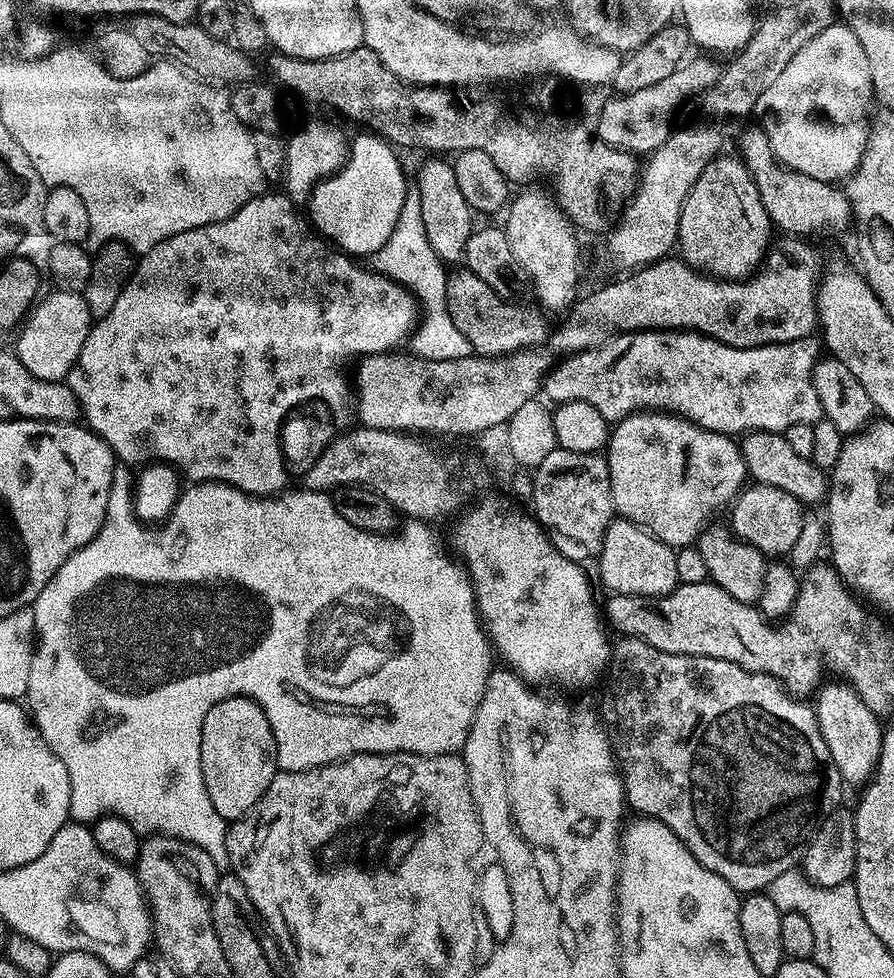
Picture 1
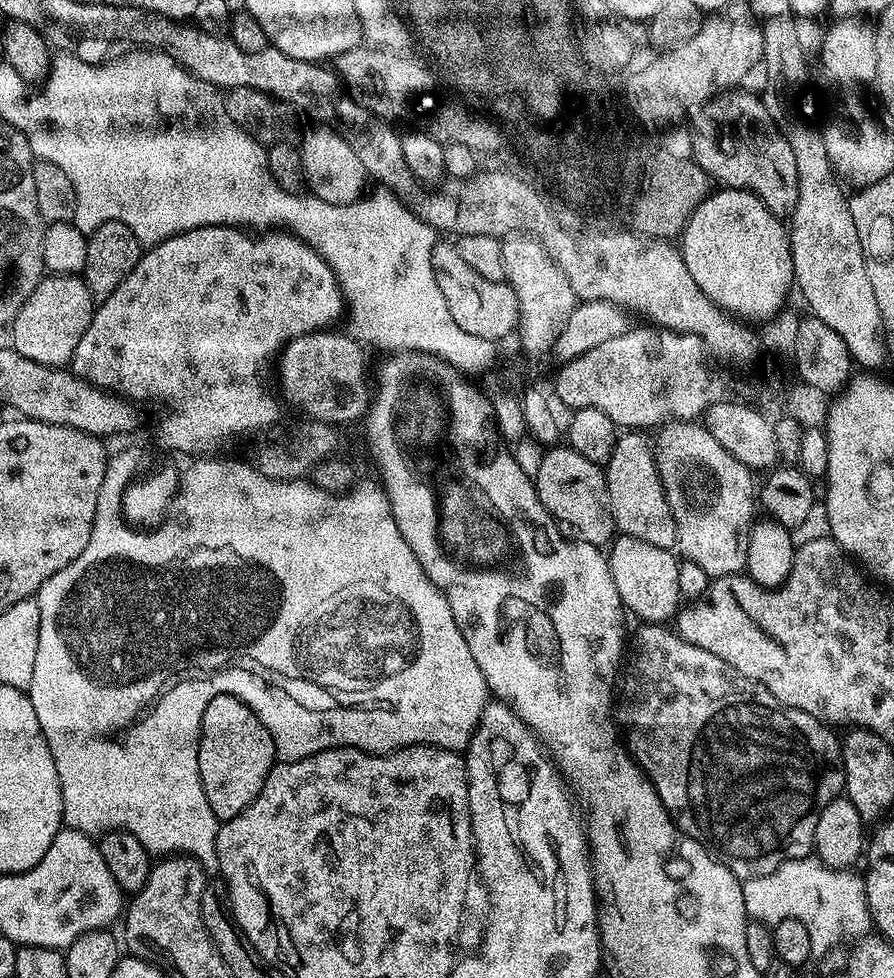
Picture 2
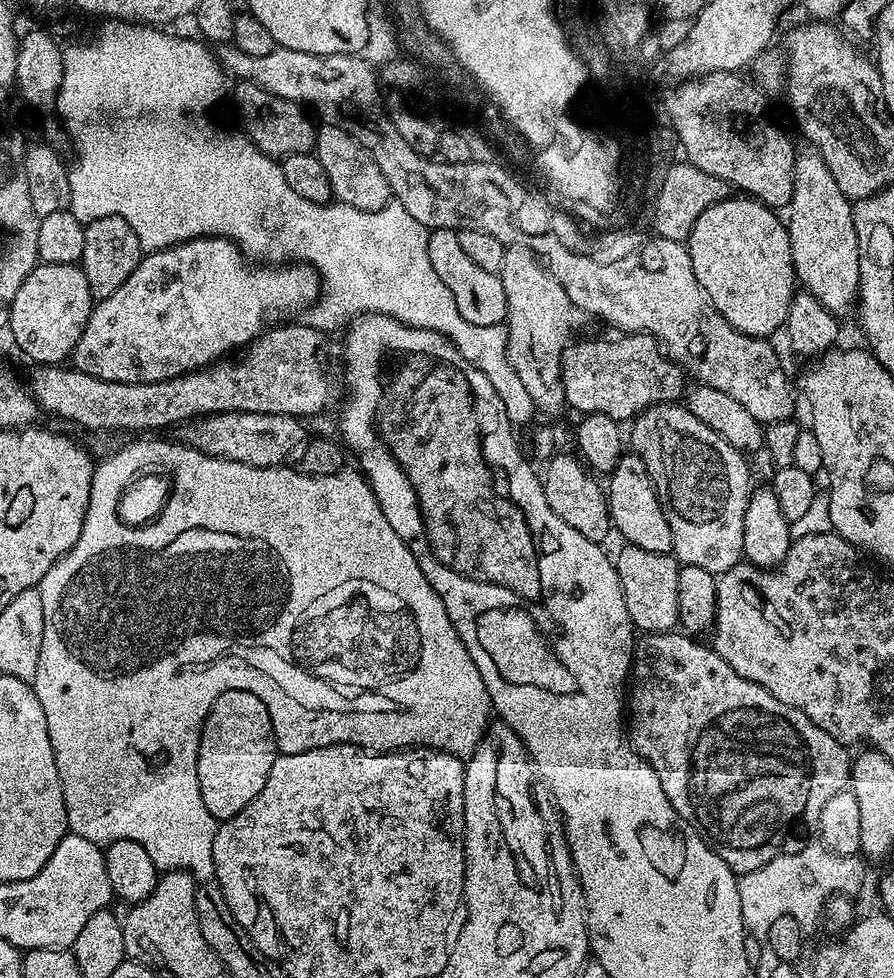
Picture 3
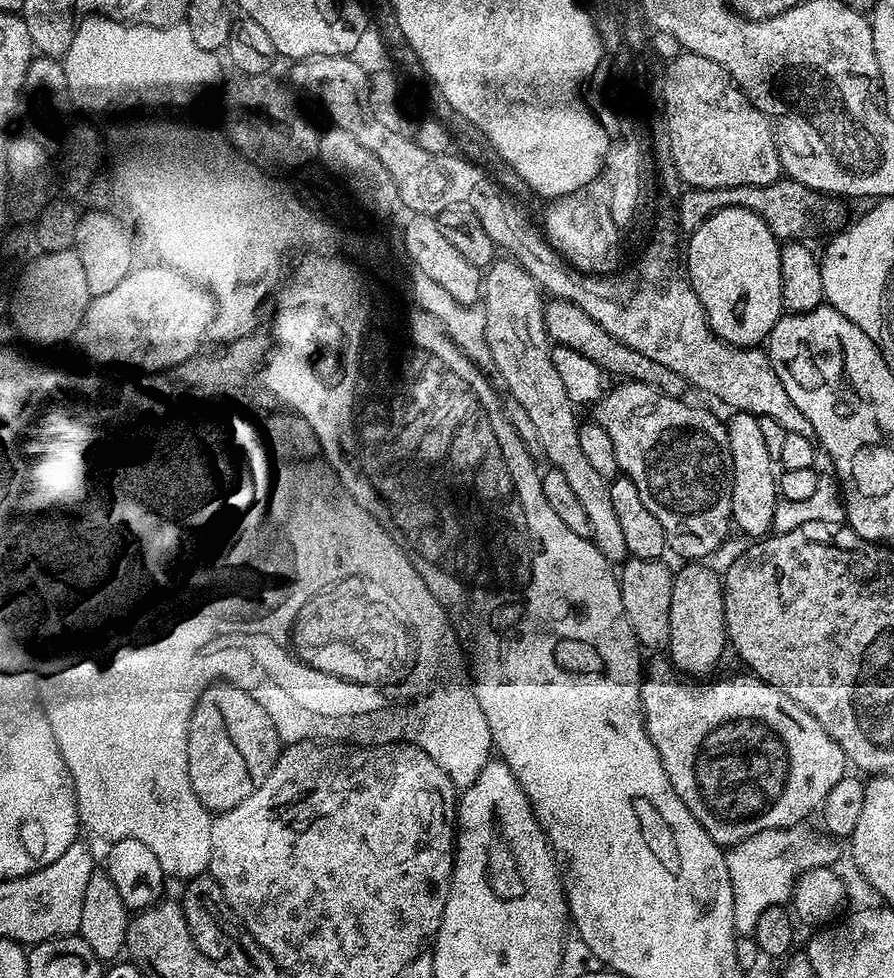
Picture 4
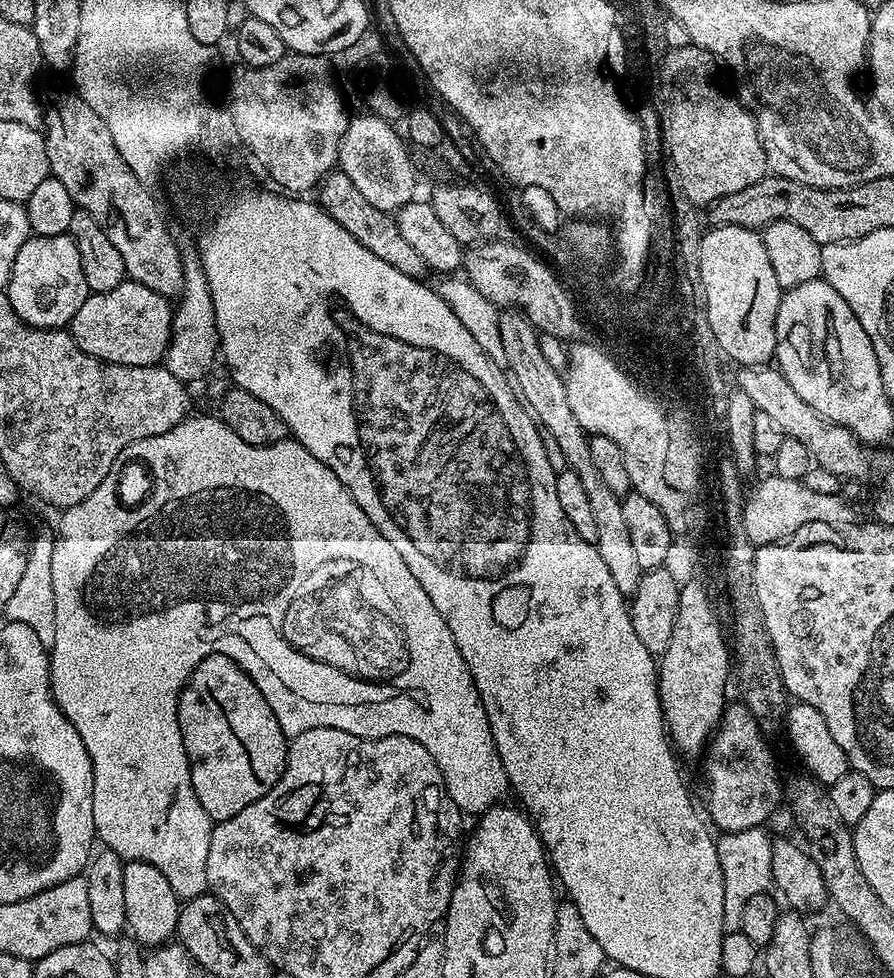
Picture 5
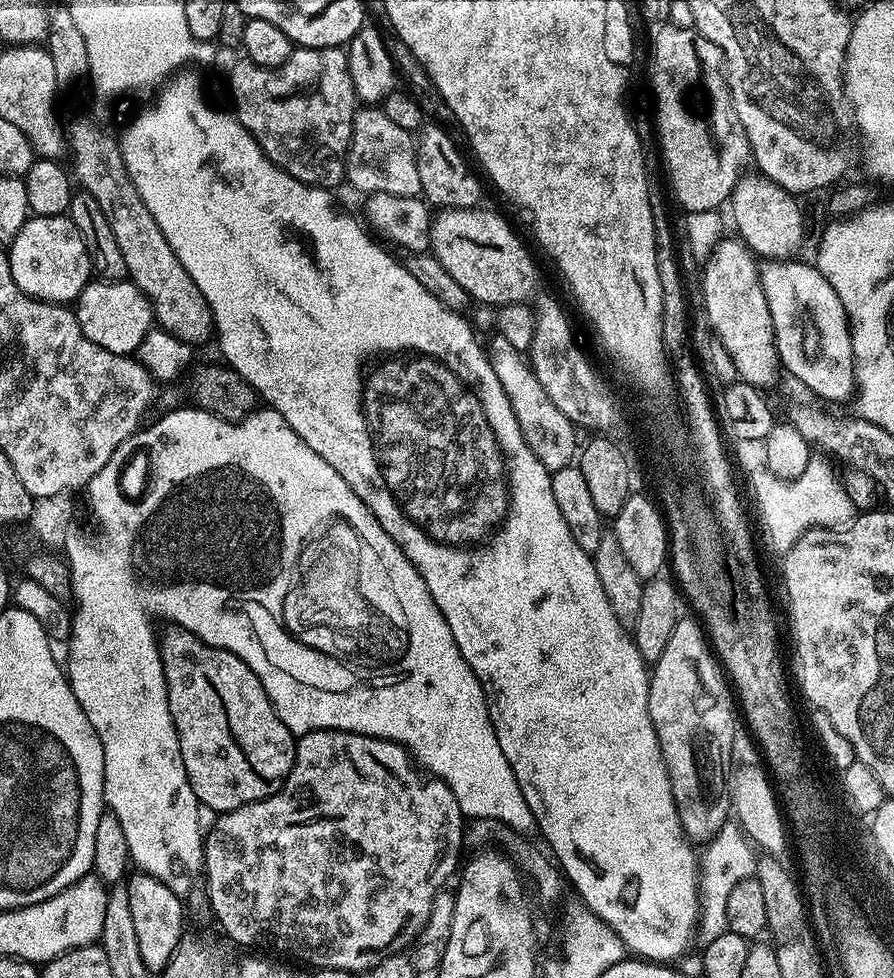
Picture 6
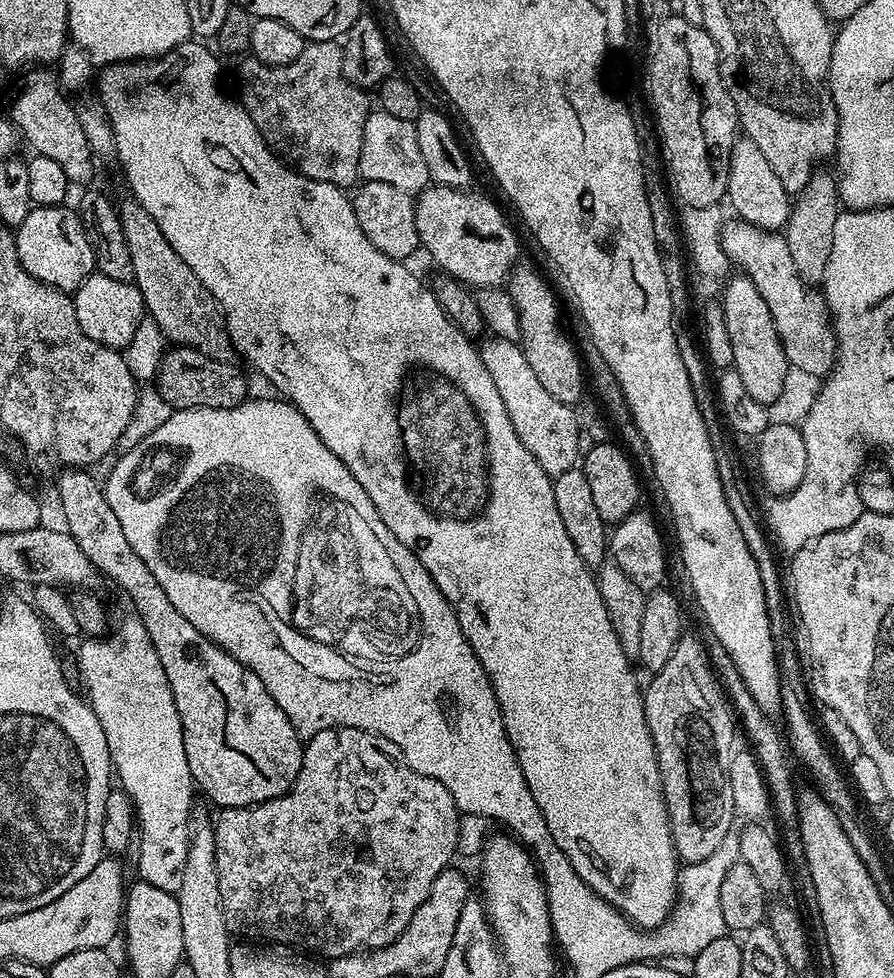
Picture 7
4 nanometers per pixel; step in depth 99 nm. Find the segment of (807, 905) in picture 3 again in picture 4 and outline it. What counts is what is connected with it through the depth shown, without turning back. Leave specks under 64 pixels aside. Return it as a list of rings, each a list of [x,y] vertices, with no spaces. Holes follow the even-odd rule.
[[[808,826],[762,830],[740,844],[731,845],[725,851],[724,861],[730,870],[730,882],[734,890],[734,926],[741,937],[755,937],[758,918],[762,918],[766,909],[787,905],[793,899],[796,882],[801,873],[812,868],[826,868],[836,864],[834,862],[839,858],[840,852],[832,845],[835,844],[833,837],[817,832],[811,832]]]

